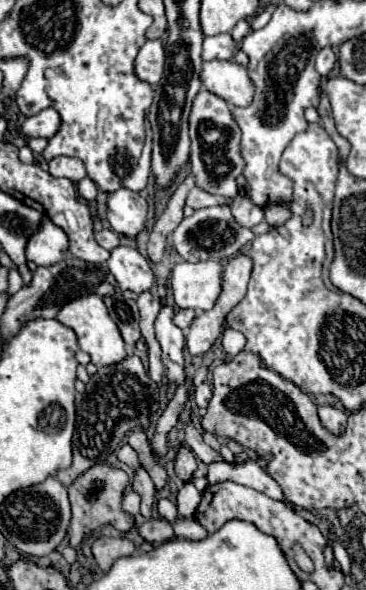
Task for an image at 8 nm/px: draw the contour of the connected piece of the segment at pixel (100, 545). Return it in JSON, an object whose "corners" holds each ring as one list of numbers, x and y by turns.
{"corners":[[99,537,93,543,93,557,95,557,95,563,99,565,101,571,107,571,115,559,127,557,133,553,135,553,135,545,125,537,119,537,119,539]]}

